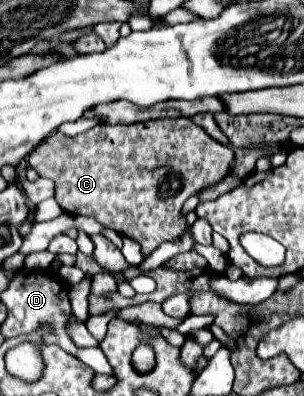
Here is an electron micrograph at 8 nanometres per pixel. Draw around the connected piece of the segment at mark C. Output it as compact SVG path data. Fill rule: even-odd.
M166 117L132 125L100 123L76 137L66 137L56 131L46 137L28 159L30 167L36 169L40 177L48 177L56 183L54 199L66 213L94 217L100 225L134 239L140 245L144 257L150 257L150 253L166 241L180 241L188 229L186 217L182 215L186 199L196 195L200 189L222 181L228 175L232 161L234 151L214 141L188 117Z

